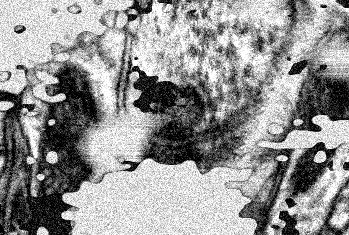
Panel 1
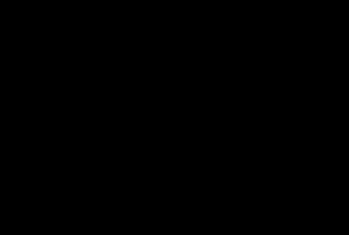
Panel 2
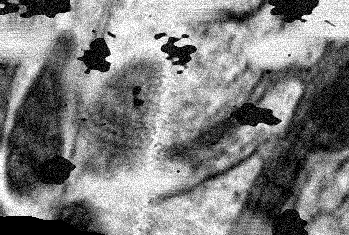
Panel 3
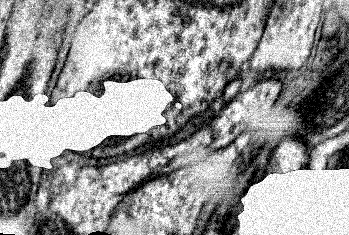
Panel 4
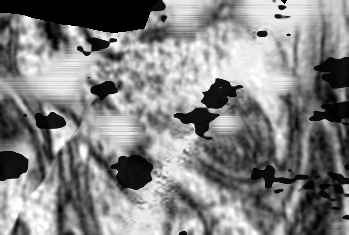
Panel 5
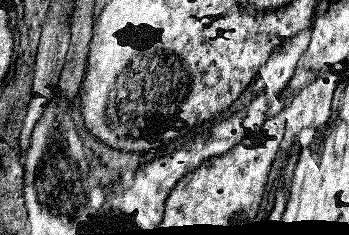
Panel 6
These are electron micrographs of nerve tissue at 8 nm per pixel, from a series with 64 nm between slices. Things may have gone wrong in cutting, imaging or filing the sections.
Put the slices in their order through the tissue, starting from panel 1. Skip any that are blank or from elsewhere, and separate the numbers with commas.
1, 3, 4, 5, 6

